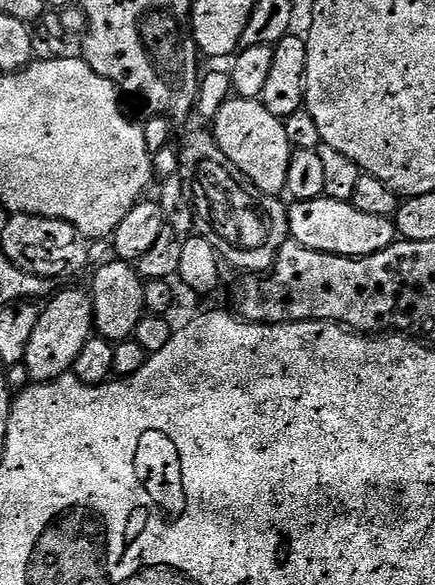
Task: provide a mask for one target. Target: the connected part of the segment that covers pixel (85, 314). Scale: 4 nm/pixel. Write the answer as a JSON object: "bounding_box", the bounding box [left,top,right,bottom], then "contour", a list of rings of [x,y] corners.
{"bounding_box":[23,289,96,384],"contour":[[[87,289],[53,293],[46,305],[41,309],[40,319],[23,360],[23,365],[28,366],[31,381],[36,384],[54,382],[57,378],[65,377],[73,369],[86,344],[94,337],[96,329],[92,295]]]}

